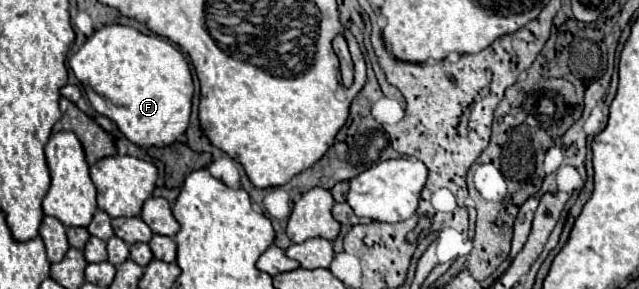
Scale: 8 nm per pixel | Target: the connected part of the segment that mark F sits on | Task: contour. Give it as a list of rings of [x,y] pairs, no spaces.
[[[106,25],[68,61],[84,85],[90,105],[118,125],[122,135],[140,147],[172,145],[188,127],[192,107],[192,73],[184,55],[166,39],[144,35],[134,27]]]

